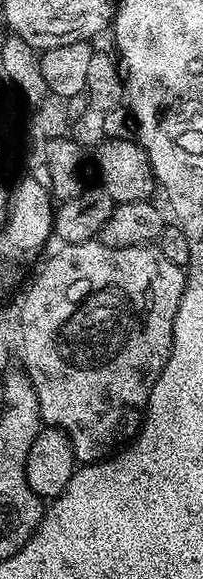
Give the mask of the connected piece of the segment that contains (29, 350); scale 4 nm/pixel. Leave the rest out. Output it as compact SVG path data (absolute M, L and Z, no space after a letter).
M92 240L72 246L63 244L58 248L60 250L44 264L43 271L32 280L27 295L21 298L20 322L17 325L19 337L23 341L21 366L37 392L37 404L44 423L48 427L66 432L75 453L76 463L90 464L112 457L120 444L138 435L143 424L143 415L147 412L147 401L153 392L153 384L157 384L171 355L173 320L177 320L177 308L181 308L181 296L187 287L187 275L184 267L173 264L173 260L165 260L162 252L151 244L129 248L109 248L101 241Z

